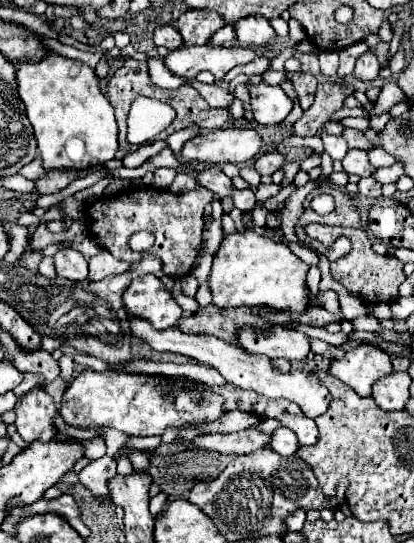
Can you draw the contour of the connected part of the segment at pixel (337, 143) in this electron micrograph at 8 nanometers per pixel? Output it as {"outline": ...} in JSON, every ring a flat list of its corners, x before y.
{"outline":[[322,132,322,142,324,142,324,152,330,154,332,160,342,160,344,154,348,152,346,140,342,136,330,136,330,134]]}

